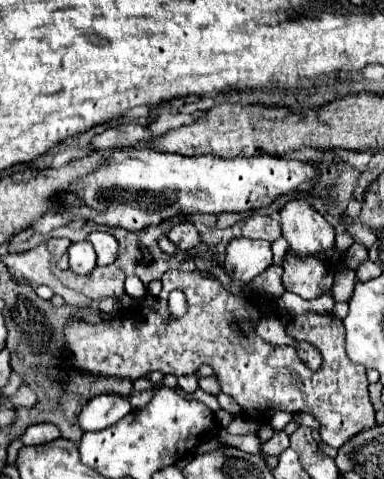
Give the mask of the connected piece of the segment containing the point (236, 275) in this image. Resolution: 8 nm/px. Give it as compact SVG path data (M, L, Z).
M241 236L229 242L223 268L231 280L249 282L271 264L273 264L271 242L251 240L251 238Z

